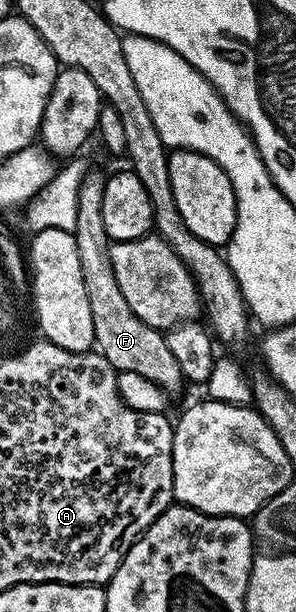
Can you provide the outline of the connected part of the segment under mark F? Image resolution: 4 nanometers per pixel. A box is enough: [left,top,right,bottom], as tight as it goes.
[73,172,185,395]

